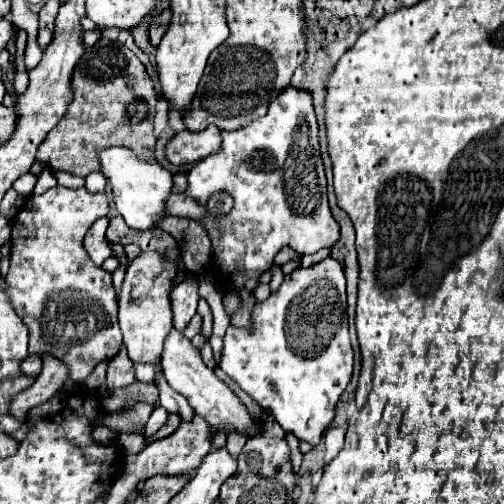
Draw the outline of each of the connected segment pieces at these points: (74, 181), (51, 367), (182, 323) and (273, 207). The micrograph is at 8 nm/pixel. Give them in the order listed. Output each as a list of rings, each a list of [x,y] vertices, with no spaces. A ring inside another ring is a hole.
[[[54,171],[54,177],[58,179],[58,183],[60,183],[60,185],[72,187],[72,189],[78,189],[78,187],[80,187],[80,177],[76,177],[76,175],[62,173],[62,171]],[[58,175],[62,175],[62,177],[58,177]]]
[[[40,353],[40,359],[42,359],[42,373],[36,377],[34,385],[18,393],[10,403],[10,413],[20,421],[26,421],[26,413],[30,407],[36,407],[52,399],[56,393],[62,391],[62,387],[70,379],[66,363],[58,361],[56,357],[50,357],[48,353]]]
[[[186,273],[184,279],[172,291],[172,313],[174,329],[182,331],[194,317],[198,305],[198,275]]]
[[[286,87],[270,103],[270,109],[264,117],[250,121],[248,125],[236,131],[222,131],[222,137],[224,137],[224,143],[220,153],[210,155],[188,169],[186,195],[202,203],[206,203],[208,197],[216,191],[228,191],[234,197],[232,211],[222,219],[218,219],[216,229],[214,229],[214,217],[210,217],[208,221],[202,221],[202,225],[208,229],[216,259],[222,265],[222,275],[232,275],[232,281],[226,281],[226,283],[228,285],[232,283],[230,289],[238,291],[244,303],[244,307],[232,315],[232,323],[238,327],[246,327],[250,325],[250,311],[252,311],[252,305],[256,303],[252,297],[252,291],[258,283],[258,275],[270,269],[274,255],[286,245],[294,247],[300,255],[316,253],[322,247],[332,247],[340,237],[340,227],[328,207],[324,163],[320,157],[320,143],[318,143],[318,121],[316,121],[310,91]]]

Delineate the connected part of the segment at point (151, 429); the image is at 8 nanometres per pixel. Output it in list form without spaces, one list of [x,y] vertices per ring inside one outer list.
[[[160,405],[154,407],[148,423],[144,425],[144,437],[150,437],[152,433],[156,433],[166,423],[166,419],[168,419],[168,411],[164,411]]]

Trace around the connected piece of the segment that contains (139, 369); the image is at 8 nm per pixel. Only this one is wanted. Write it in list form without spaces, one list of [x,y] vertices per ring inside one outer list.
[[[134,363],[134,373],[136,373],[136,379],[138,379],[138,381],[152,381],[156,369],[160,369],[160,363],[158,363],[158,365]]]

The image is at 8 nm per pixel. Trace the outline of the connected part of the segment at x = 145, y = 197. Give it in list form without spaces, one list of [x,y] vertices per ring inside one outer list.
[[[124,147],[104,149],[100,153],[100,163],[102,163],[104,177],[112,185],[116,209],[124,217],[126,225],[136,231],[148,231],[148,229],[158,227],[158,223],[164,217],[166,199],[172,195],[172,187],[174,187],[172,173],[156,161],[152,163],[140,161],[130,149],[124,149]]]

